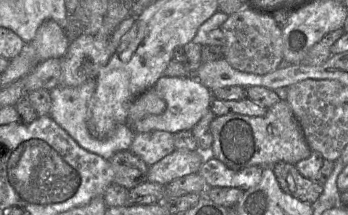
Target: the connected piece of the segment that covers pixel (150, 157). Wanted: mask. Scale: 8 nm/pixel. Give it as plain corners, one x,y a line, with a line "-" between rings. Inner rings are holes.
163,130
135,133
130,150
151,166
176,149
173,136

